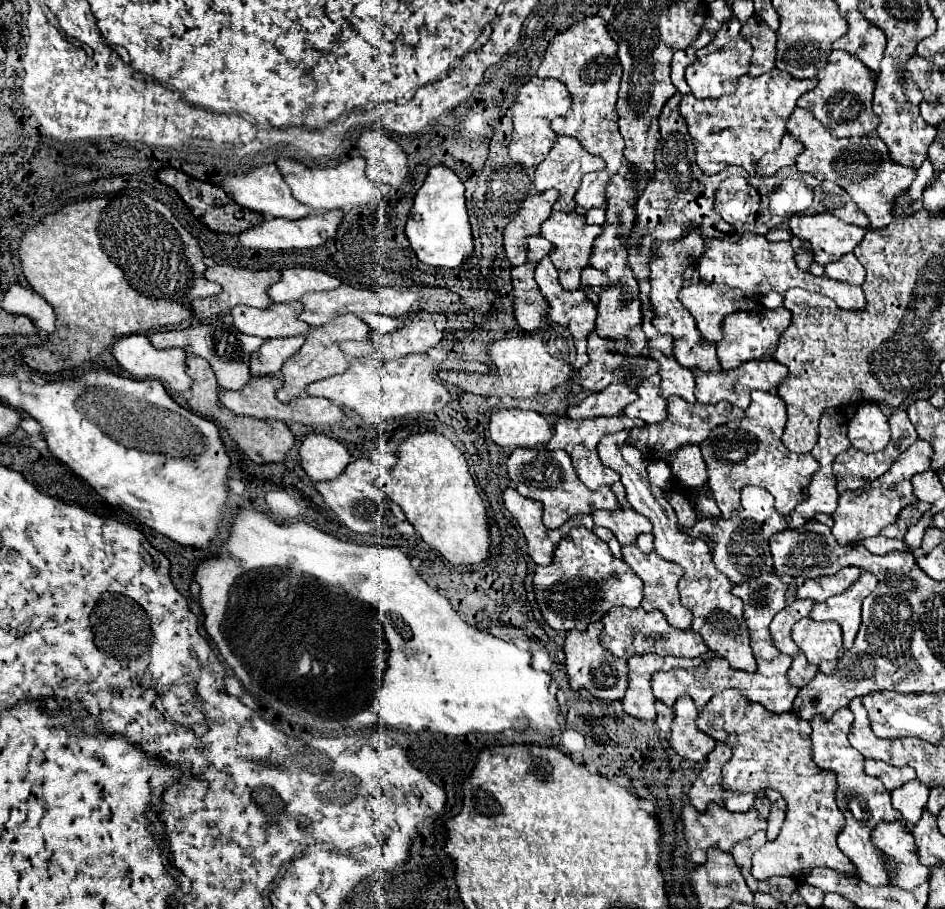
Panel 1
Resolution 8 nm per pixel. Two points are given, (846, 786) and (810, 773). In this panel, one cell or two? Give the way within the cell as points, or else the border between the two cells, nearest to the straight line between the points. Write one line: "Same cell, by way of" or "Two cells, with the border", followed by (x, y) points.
Two cells, with the border (810, 734), (810, 754), (815, 765), (837, 774), (837, 805), (845, 814), (845, 826)

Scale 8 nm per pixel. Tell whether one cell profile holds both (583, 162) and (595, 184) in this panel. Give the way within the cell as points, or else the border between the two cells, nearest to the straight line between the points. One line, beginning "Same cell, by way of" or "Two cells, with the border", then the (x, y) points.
Two cells, with the border (572, 137), (579, 140), (585, 151), (600, 157), (606, 163), (606, 167), (602, 171), (583, 175), (579, 190), (574, 198), (578, 206)

